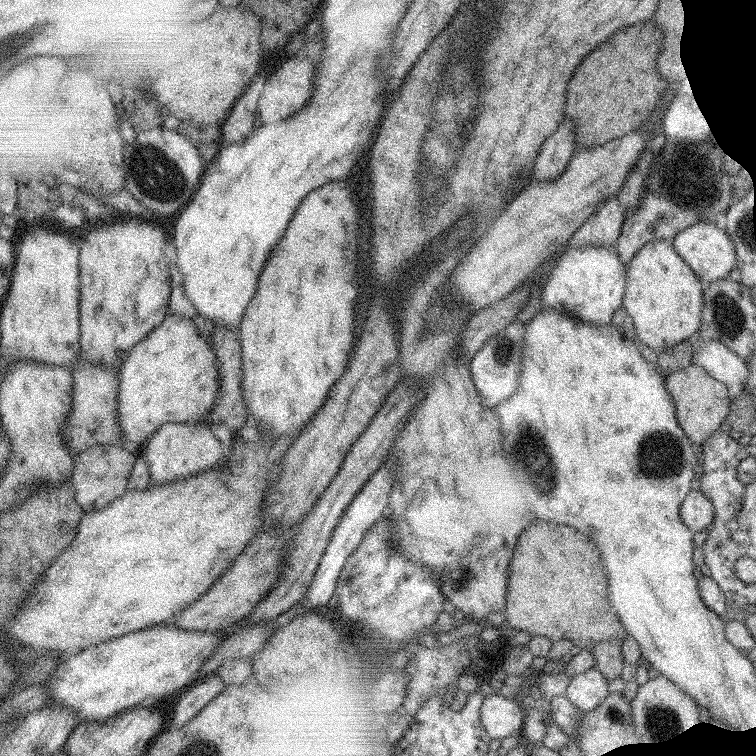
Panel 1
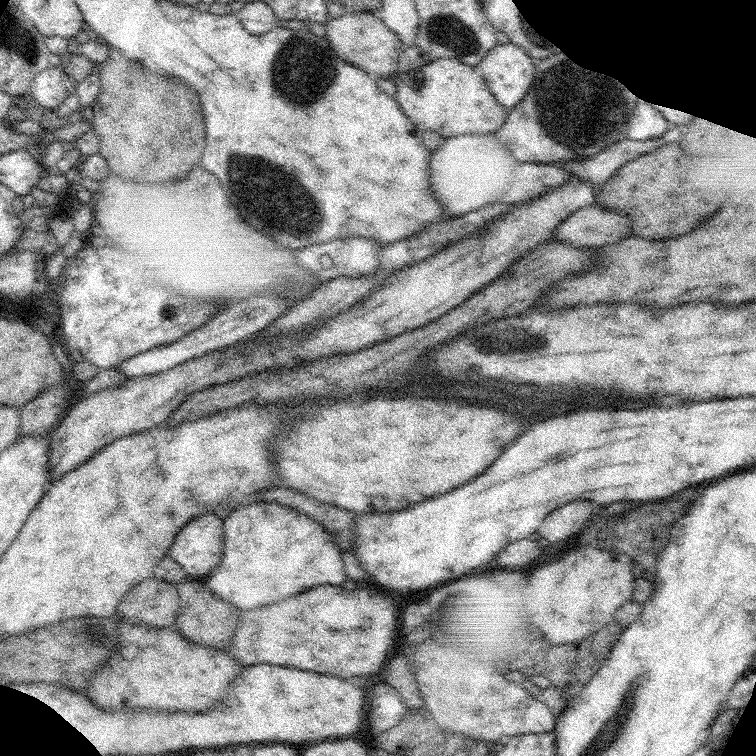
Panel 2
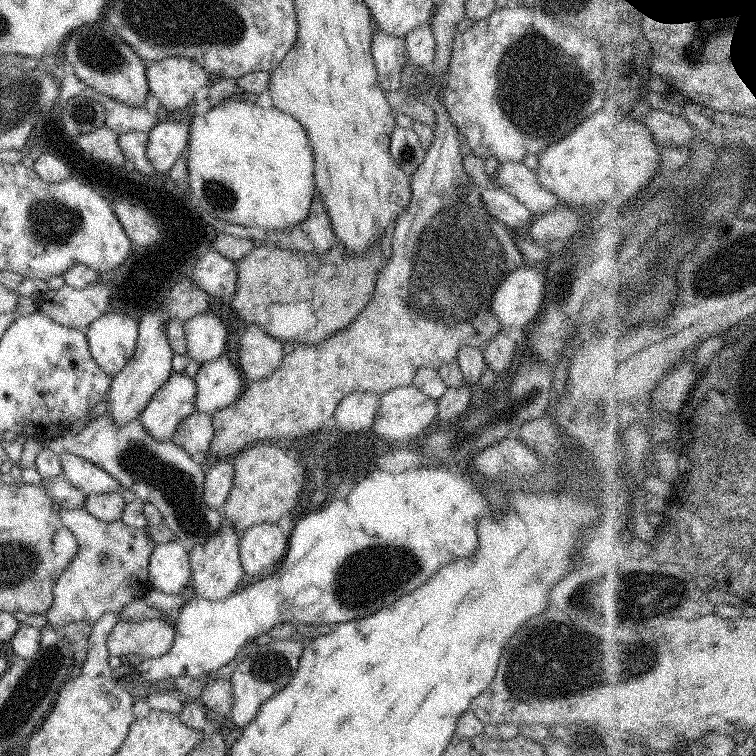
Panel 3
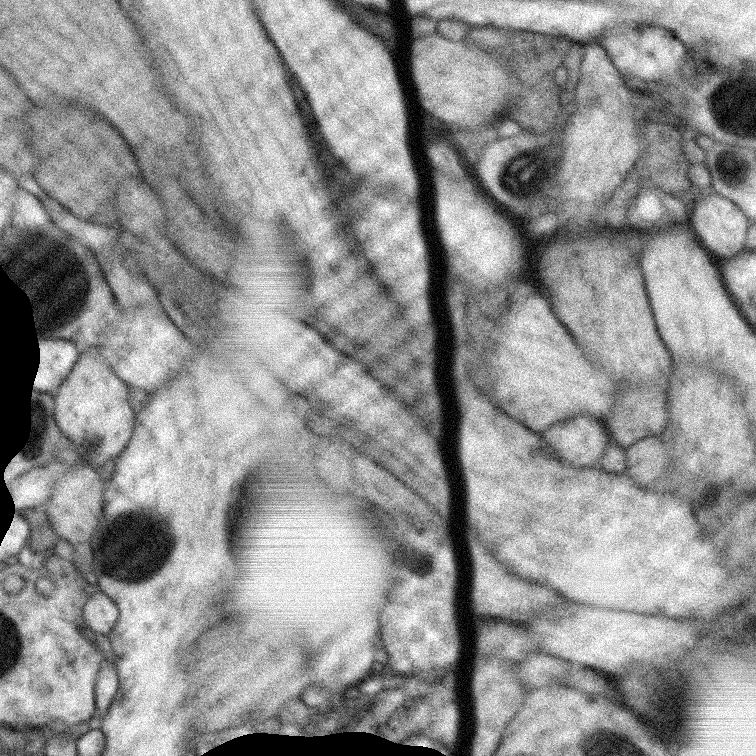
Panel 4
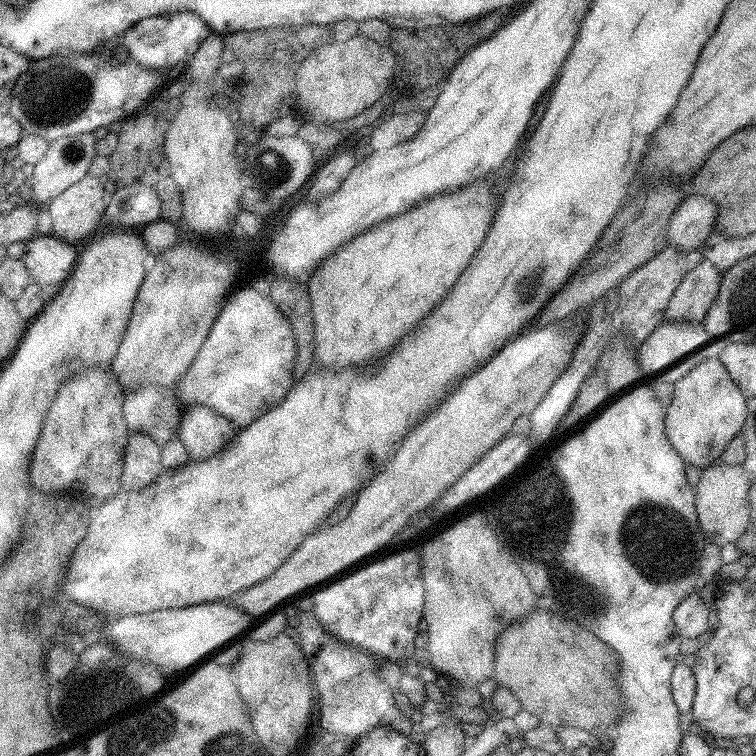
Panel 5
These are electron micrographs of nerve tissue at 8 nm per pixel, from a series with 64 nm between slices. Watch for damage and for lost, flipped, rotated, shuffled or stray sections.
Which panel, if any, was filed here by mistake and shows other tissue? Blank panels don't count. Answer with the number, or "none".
3

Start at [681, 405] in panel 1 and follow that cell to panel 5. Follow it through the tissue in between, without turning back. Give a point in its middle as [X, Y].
[723, 509]

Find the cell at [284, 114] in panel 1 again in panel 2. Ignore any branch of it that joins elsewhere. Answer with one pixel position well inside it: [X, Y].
[565, 521]

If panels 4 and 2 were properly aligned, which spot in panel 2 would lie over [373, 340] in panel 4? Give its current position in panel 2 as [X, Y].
[394, 369]

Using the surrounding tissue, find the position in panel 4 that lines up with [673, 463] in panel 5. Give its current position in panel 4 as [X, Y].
[124, 464]

